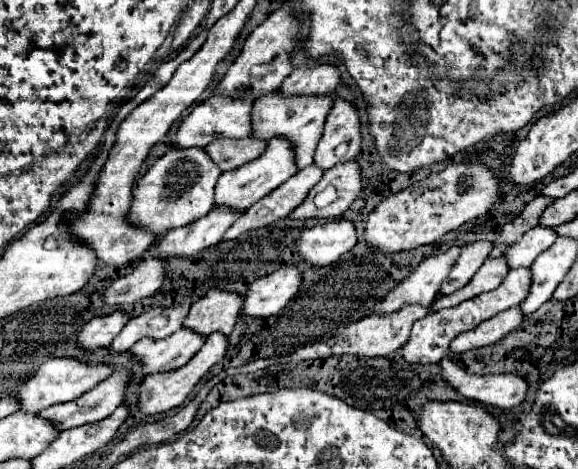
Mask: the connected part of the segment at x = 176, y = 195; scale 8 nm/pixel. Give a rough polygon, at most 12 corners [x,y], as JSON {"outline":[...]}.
{"outline":[[170,149],[138,179],[130,221],[160,233],[214,207],[222,171]]}

